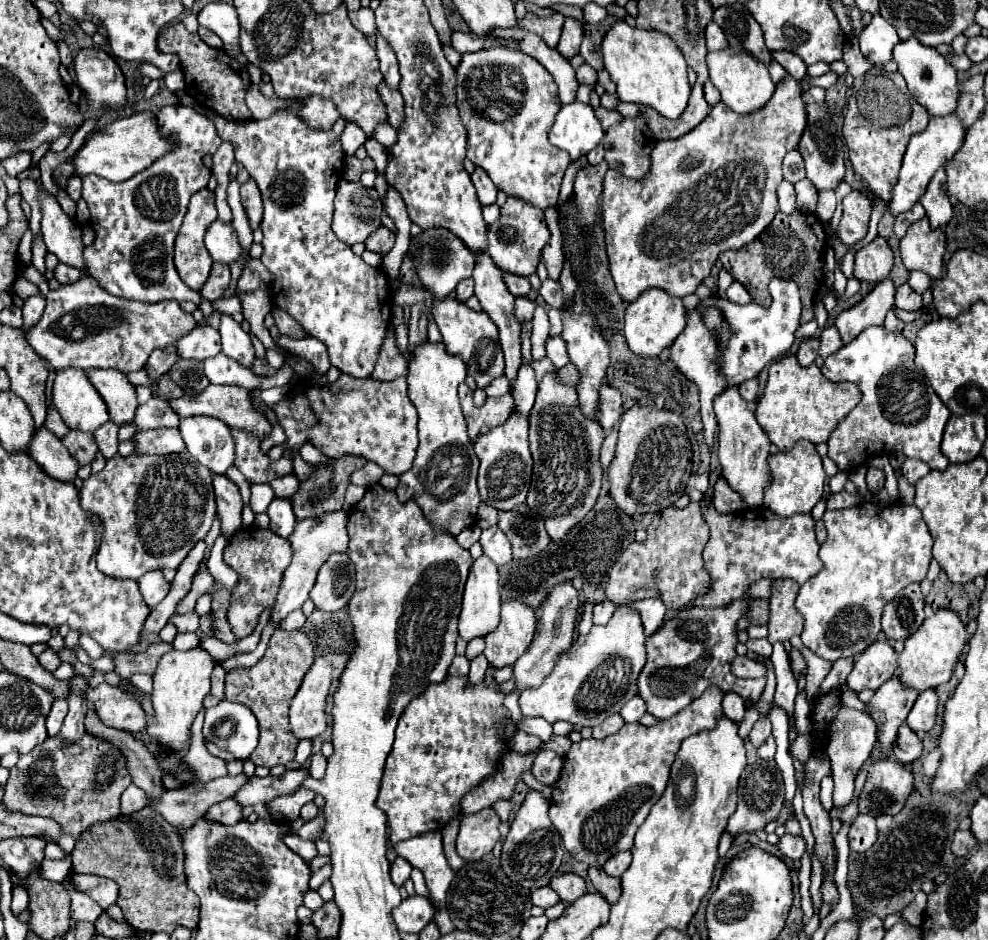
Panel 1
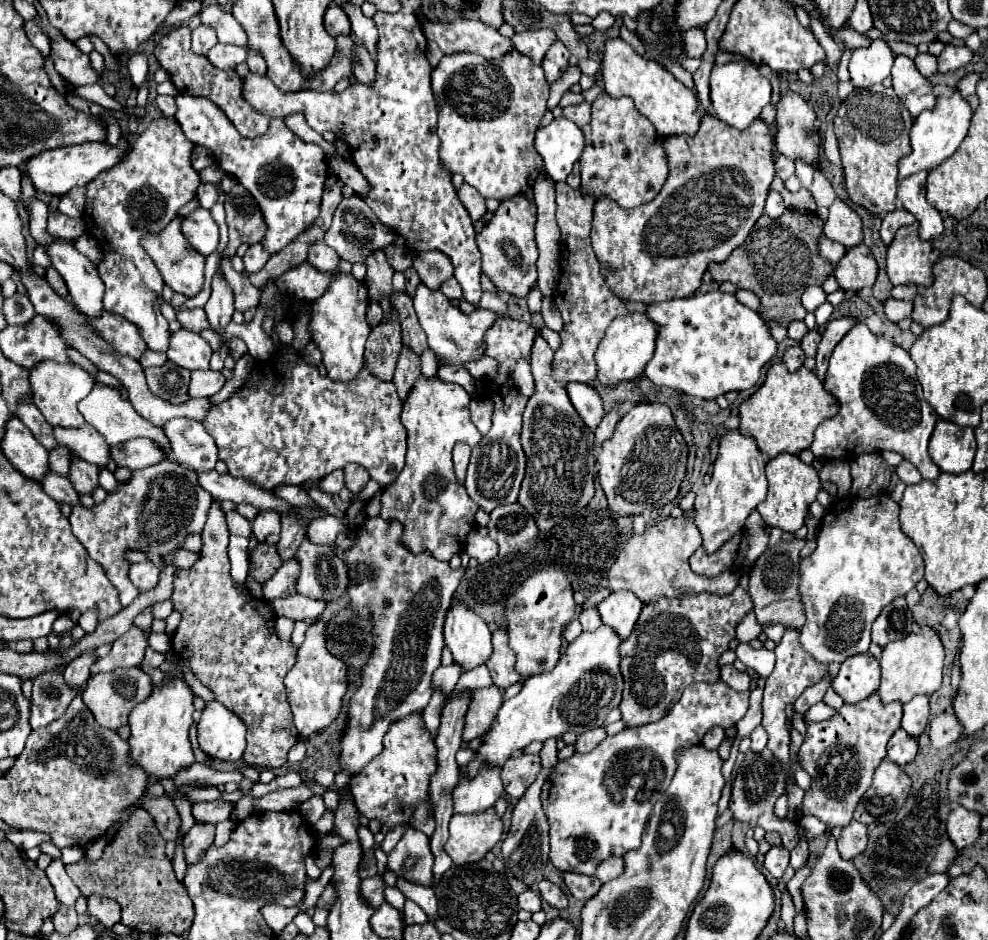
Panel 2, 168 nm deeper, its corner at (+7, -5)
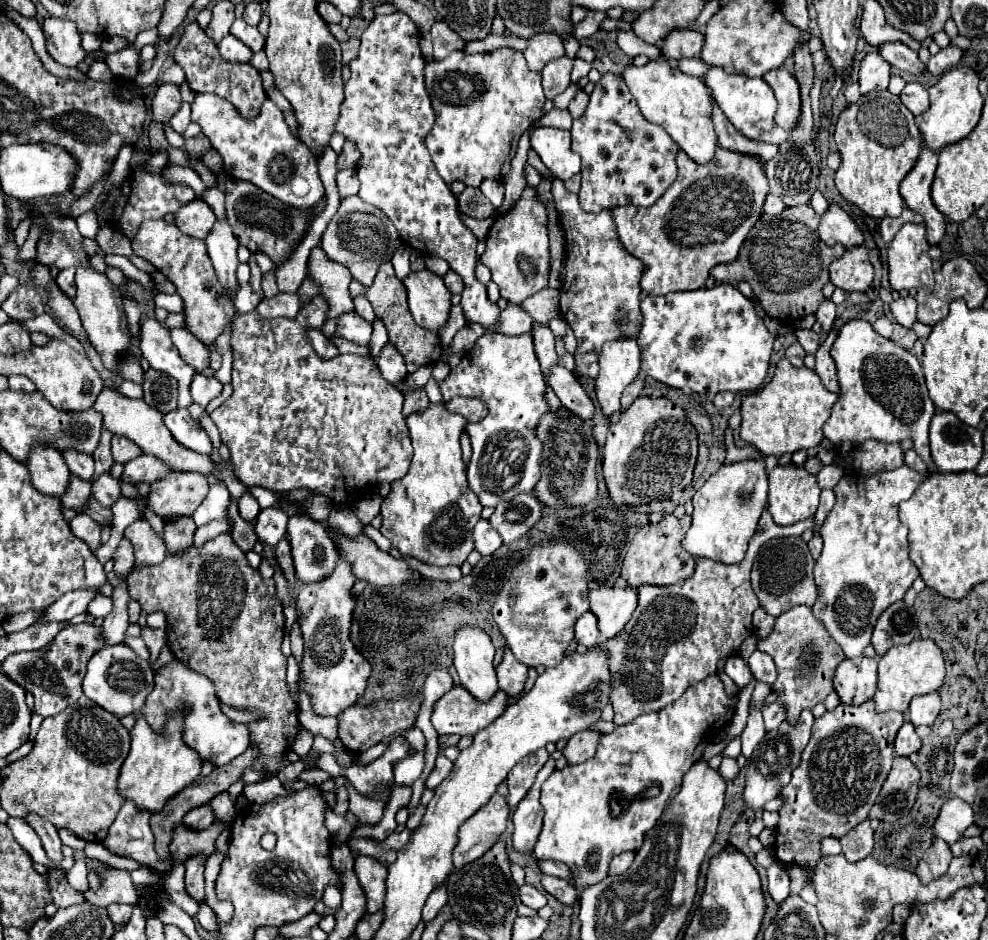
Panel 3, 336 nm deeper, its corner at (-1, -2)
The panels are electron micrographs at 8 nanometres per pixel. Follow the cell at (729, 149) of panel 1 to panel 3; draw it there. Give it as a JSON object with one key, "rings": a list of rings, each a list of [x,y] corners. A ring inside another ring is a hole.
{"rings":[[[718,149],[710,163],[698,165],[692,159],[688,159],[684,151],[678,151],[676,165],[678,165],[676,181],[652,207],[624,205],[612,209],[612,219],[618,227],[622,245],[626,247],[628,253],[638,257],[646,267],[640,285],[642,291],[650,295],[666,295],[672,291],[696,291],[704,285],[714,265],[732,263],[748,231],[760,219],[764,197],[768,195],[768,179],[764,175],[764,165],[750,155]]]}

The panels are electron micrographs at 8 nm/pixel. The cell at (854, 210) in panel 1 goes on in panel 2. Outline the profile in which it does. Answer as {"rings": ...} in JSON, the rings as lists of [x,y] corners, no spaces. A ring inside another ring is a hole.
{"rings":[[[836,200],[830,206],[828,222],[824,224],[824,234],[834,242],[844,244],[846,248],[858,246],[864,236],[862,218],[844,200]]]}

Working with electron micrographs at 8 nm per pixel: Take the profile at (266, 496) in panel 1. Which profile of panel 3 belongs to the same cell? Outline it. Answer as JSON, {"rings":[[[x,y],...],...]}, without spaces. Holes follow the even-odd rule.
{"rings":[[[244,493],[238,499],[238,511],[240,511],[240,517],[244,521],[254,521],[256,515],[260,513],[260,505],[258,505],[258,501],[250,493]]]}

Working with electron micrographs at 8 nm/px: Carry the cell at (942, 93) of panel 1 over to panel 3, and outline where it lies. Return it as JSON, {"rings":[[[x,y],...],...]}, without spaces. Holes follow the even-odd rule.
{"rings":[[[908,83],[900,93],[900,101],[914,115],[922,115],[928,109],[928,89],[920,83]]]}

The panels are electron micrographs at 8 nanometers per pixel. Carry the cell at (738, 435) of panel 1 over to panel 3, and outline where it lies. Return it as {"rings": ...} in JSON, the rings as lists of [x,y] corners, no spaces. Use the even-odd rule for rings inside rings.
{"rings":[[[764,459],[742,461],[720,467],[692,497],[692,525],[682,539],[682,547],[694,557],[708,557],[724,565],[736,565],[744,559],[748,541],[754,535],[768,499],[768,477]]]}

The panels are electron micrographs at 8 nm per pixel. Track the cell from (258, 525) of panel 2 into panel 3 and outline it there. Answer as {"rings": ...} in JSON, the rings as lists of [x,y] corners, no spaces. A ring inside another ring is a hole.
{"rings":[[[268,507],[258,513],[254,529],[256,529],[256,535],[262,543],[274,547],[280,539],[284,539],[286,523],[288,523],[288,515],[284,509]]]}

